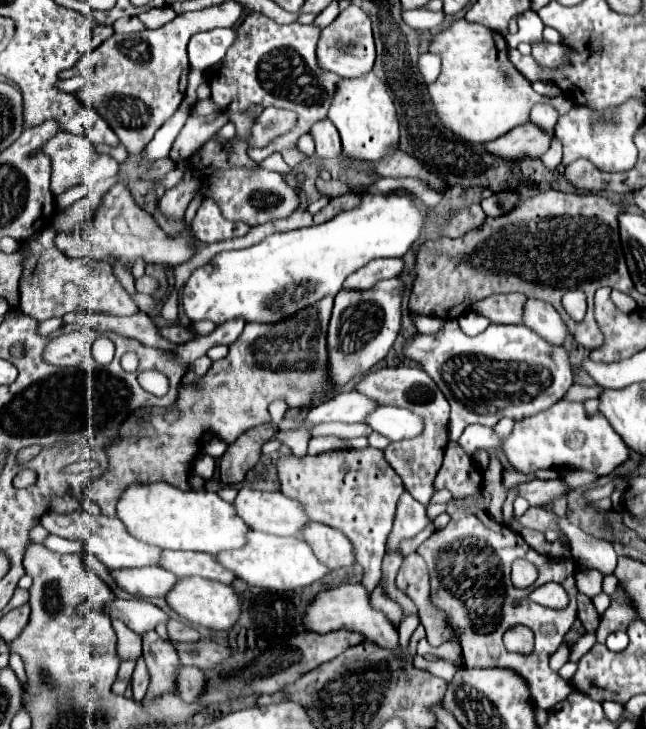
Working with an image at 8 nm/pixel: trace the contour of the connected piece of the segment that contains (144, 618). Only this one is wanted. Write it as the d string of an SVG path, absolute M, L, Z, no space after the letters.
M116 599L108 605L106 613L112 619L120 619L128 629L132 629L138 635L154 631L158 625L168 625L170 621L170 617L160 607L142 599Z

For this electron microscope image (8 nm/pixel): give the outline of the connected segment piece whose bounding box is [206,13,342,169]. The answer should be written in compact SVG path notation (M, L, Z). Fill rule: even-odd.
M262 13L248 15L242 25L238 25L238 41L230 47L226 57L206 71L206 81L212 87L212 101L230 115L230 121L236 123L238 133L248 133L254 125L254 117L242 115L242 109L248 105L274 105L284 109L294 109L298 113L298 127L278 137L265 148L249 148L248 153L254 161L266 159L274 151L280 152L290 168L295 168L306 156L296 148L296 142L302 133L308 133L314 123L328 117L330 101L336 95L338 83L342 77L328 73L320 67L316 59L316 41L320 29L314 25L276 25Z

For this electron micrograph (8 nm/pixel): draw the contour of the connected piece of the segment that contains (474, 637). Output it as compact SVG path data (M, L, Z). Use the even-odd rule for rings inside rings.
M448 503L448 515L450 515L450 523L444 529L438 529L432 533L430 539L426 539L420 547L418 553L426 559L428 569L430 569L430 583L432 583L432 603L438 605L440 609L444 609L450 617L450 599L456 599L458 607L460 607L460 617L450 617L452 627L458 631L460 635L460 643L462 643L462 653L464 653L464 665L466 667L510 667L510 669L518 669L518 673L522 673L522 677L528 679L528 685L532 689L532 697L534 703L542 709L552 709L556 703L562 703L568 695L570 695L570 681L562 679L558 673L554 673L548 665L550 657L556 653L556 649L560 647L564 635L570 631L570 627L576 621L576 579L574 575L566 575L564 573L564 565L560 565L560 559L554 557L546 557L536 553L524 539L520 533L512 531L508 525L494 521L486 511L480 509L456 509L454 503ZM514 559L528 559L530 563L534 563L538 567L538 581L532 585L532 591L548 581L560 581L560 585L568 591L570 597L570 605L562 611L554 611L548 607L542 607L538 603L532 603L526 599L526 595L530 593L530 589L516 589L510 581L510 565ZM516 599L524 599L524 605L516 605ZM522 623L526 627L530 627L534 631L536 643L534 643L534 651L528 655L520 655L520 653L510 653L506 651L504 643L502 643L502 633L506 629L510 629L512 625Z

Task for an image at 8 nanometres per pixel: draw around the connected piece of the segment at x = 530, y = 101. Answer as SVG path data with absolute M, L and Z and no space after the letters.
M460 19L436 35L430 51L442 57L440 77L428 85L436 113L450 131L472 143L488 143L502 137L516 125L528 121L534 103L548 101L514 69L508 61L506 41L494 29Z

